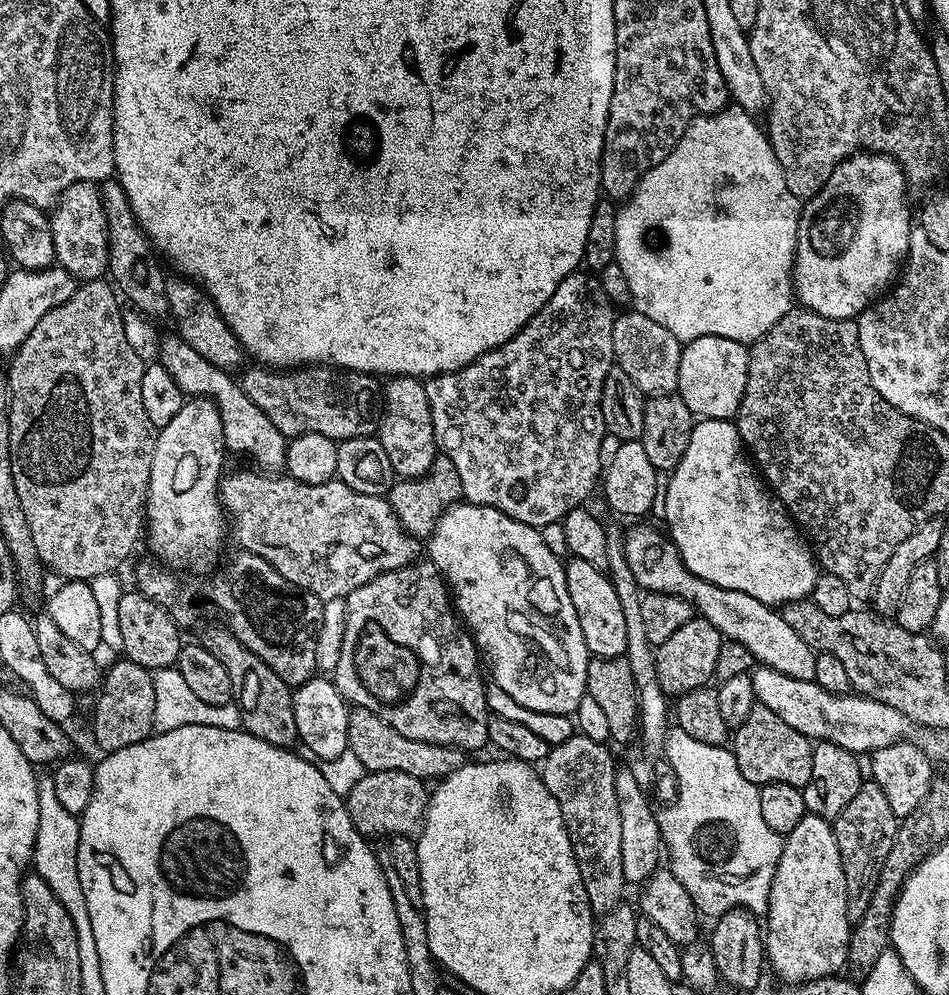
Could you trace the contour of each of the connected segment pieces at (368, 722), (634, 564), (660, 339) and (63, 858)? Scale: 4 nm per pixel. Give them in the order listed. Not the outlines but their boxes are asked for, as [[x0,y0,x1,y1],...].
[[348,706,466,782],[622,522,817,679],[614,310,682,394],[32,779,90,937]]

